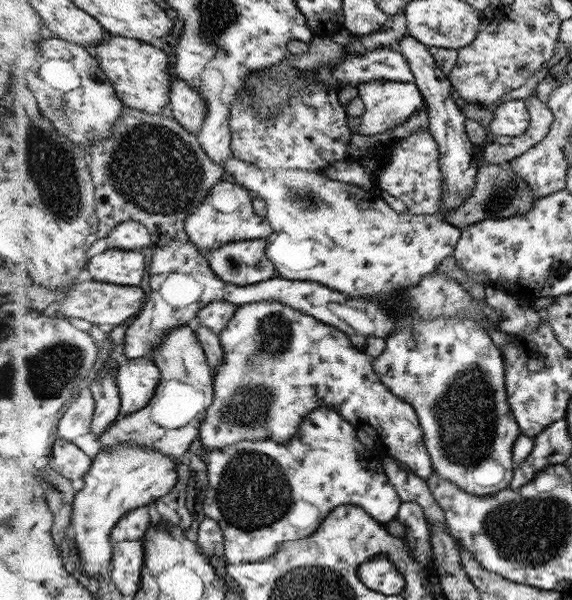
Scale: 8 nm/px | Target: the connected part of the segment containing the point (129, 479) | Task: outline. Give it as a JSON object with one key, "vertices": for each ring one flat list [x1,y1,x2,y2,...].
{"vertices":[[121,444,101,450,85,477,85,487,76,495,73,512,73,528,85,572,90,576,111,574,109,566,115,558,115,545,110,540,116,526,130,511,169,495,180,484,178,468,178,460,169,454,141,444]]}

